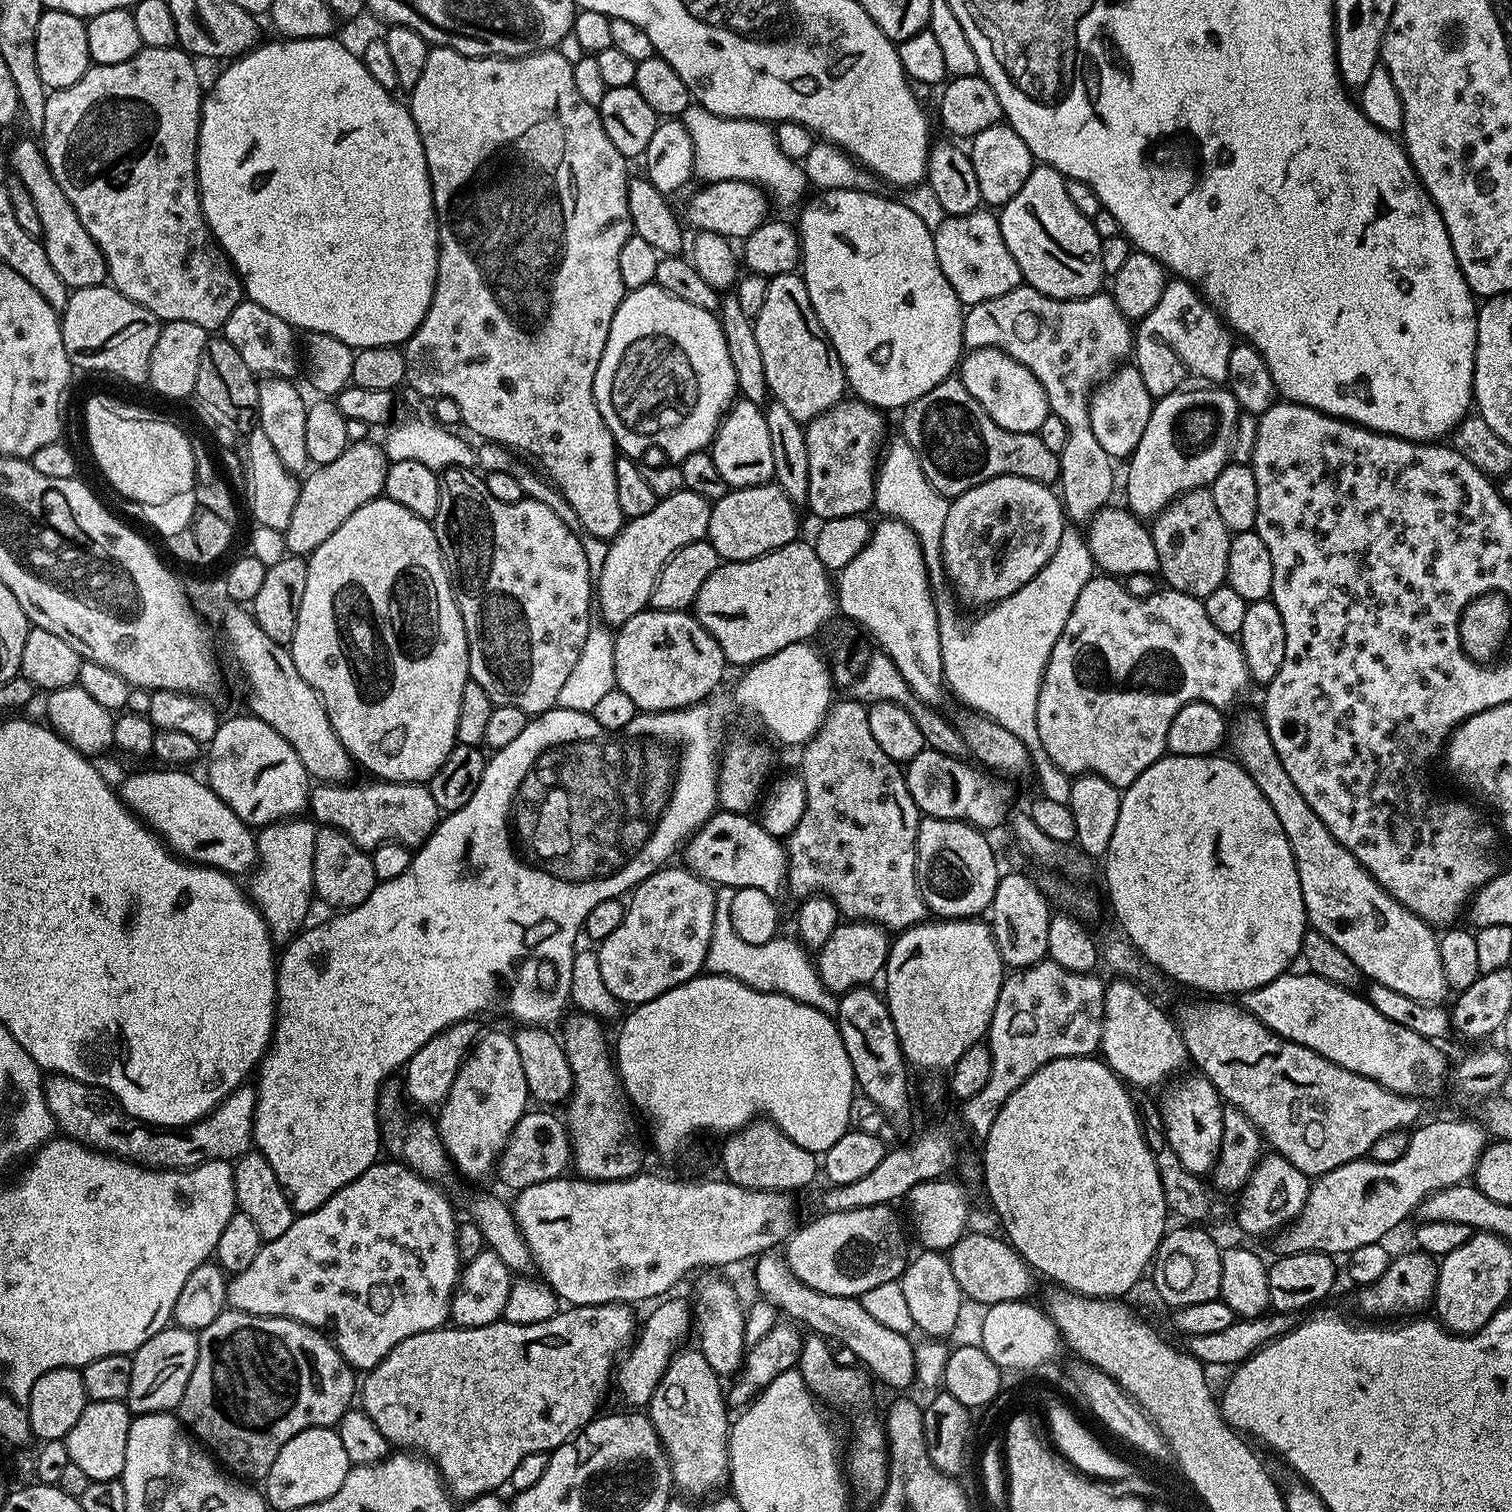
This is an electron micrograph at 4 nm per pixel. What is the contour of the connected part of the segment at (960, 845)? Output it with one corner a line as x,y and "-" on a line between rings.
924,816
921,819
916,839
916,881
920,887
921,898
937,917
976,918
991,909
994,890
1000,881
1002,868
996,865
992,844
984,836
987,835
981,829
967,824
964,820
947,820
933,816

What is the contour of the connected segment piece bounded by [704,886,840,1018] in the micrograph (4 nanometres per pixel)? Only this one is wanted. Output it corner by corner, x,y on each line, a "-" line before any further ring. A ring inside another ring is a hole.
730,886
716,888
716,921
710,950
704,963
705,969
711,975
729,976
759,992
780,992
784,996
822,1010
822,1014
835,1018
840,1009
840,996
831,992
826,982
822,982
809,949
805,948
799,939
777,938
765,944
755,944
738,938
730,922
730,902
735,893
736,889

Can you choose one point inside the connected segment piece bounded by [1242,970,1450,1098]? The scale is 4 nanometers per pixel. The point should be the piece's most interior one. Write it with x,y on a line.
1336,1022

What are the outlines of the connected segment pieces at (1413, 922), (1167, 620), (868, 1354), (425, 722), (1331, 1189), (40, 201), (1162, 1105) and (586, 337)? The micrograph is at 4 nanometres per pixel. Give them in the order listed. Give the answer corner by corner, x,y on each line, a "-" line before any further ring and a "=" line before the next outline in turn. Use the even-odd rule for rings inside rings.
1244,712
1233,724
1231,721
1230,744
1231,740
1233,752
1231,755
1236,763
1243,766
1246,774
1254,778
1254,786
1262,790
1274,814
1278,814
1278,822
1282,822
1286,842
1290,842
1290,850
1294,854
1298,882
1302,882
1302,902
1305,910
1308,911
1308,924
1315,931
1330,938
1330,942
1334,942
1334,946
1338,946
1338,950
1342,950
1342,954
1346,954
1346,958
1350,958
1350,962
1354,962
1354,966
1358,966
1358,970
1369,981
1390,986
1390,990
1398,990
1398,994
1406,994
1406,998
1414,998
1424,1004
1440,1004
1443,996
1449,995
1450,989
1446,982
1446,974
1442,970
1440,942
1437,933
1432,933
1435,932
1433,925
1426,923
1418,914
1402,907
1360,865
1358,858
1354,858
1354,854
1350,854
1350,850
1346,850
1346,846
1338,843
1334,834
1330,834
1330,830
1326,830
1326,822
1322,822
1322,818
1318,818
1318,814
1310,810
1298,786
1290,782
1290,774
1286,774
1286,766
1282,766
1282,758
1278,758
1278,750
1274,750
1274,742
1270,742
1270,734
1264,725
1263,715
1256,713
1255,716
1252,712
=
1096,574
1082,586
1076,608
1070,610
1070,618
1066,618
1066,626
1048,659
1038,694
1038,738
1042,738
1046,754
1069,776
1101,776
1123,790
1134,783
1142,770
1165,755
1170,722
1174,722
1174,714
1178,714
1182,706
1201,700
1228,710
1247,690
1248,684
1250,677
1239,639
1222,634
1222,630
1210,622
1201,597
1157,590
1146,598
1134,598
1119,579
-
1087,604
1093,604
1096,609
1091,612
-
1140,648
1148,648
1148,660
1143,661
1144,665
1148,664
1148,696
1132,696
1132,688
1124,688
1124,684
1132,684
1132,680
1124,680
1124,664
1136,664
-
1092,688
1100,692
1096,700
1092,700
=
764,1253
756,1261
754,1278
761,1296
771,1307
784,1313
791,1321
808,1326
815,1335
832,1339
856,1354
859,1363
876,1379
892,1388
906,1388
915,1383
916,1358
913,1341
877,1322
863,1308
857,1297
840,1297
818,1293
804,1285
789,1268
785,1257
777,1253
=
377,498
354,510
354,514
350,514
350,518
346,518
346,522
342,522
342,526
338,526
338,530
334,530
334,534
330,534
330,538
322,542
322,546
312,551
307,561
306,590
302,593
298,626
290,645
298,674
302,674
302,678
306,678
306,682
310,682
312,689
320,695
330,718
330,726
334,726
342,746
359,767
361,764
366,771
373,772
376,775
373,777
380,782
422,784
431,781
458,743
458,706
462,706
462,690
470,678
468,635
464,629
460,607
456,605
456,594
446,567
446,552
438,542
435,527
429,521
418,518
418,514
406,510
406,506
398,506
398,502
387,498
=
1472,1120
1421,1123
1409,1135
1402,1158
1394,1162
1361,1158
1315,1177
1300,1215
1275,1233
1273,1253
1289,1256
1299,1252
1321,1252
1333,1258
1344,1258
1349,1252
1358,1250
1358,1246
1381,1243
1385,1239
1383,1236
1390,1235
1411,1212
1413,1215
1427,1196
1446,1186
1465,1183
1475,1173
1490,1136
1483,1124
=
32,140
18,141
12,148
12,168
14,176
25,184
37,206
46,258
50,258
50,266
54,266
58,278
62,278
62,282
66,282
72,290
104,284
108,280
108,267
102,250
98,250
94,238
86,234
86,226
82,226
74,206
70,206
66,194
62,194
62,186
58,186
54,174
48,168
43,147
37,141
36,144
=
1193,1074
1184,1081
1179,1080
1171,1083
1168,1086
1170,1088
1163,1089
1164,1097
1158,1101
1158,1109
1164,1124
1167,1151
1176,1156
1186,1170
1200,1178
1203,1177
1203,1172
1204,1175
1211,1173
1216,1159
1220,1156
1226,1105
1220,1099
1218,1090
1214,1090
1214,1086
1206,1077
=
433,47
426,58
426,66
422,66
422,78
410,89
412,104
410,111
414,118
414,126
418,126
418,134
422,138
422,150
426,150
426,166
430,174
432,183
432,197
436,207
436,218
440,222
440,257
438,258
438,274
436,275
436,285
434,286
434,298
430,302
430,310
426,310
426,318
418,326
418,330
408,339
408,343
403,345
402,351
406,358
406,374
404,379
407,387
412,387
420,396
432,396
431,398
443,398
452,400
458,405
458,410
462,410
460,424
468,427
479,439
493,444
502,444
505,449
513,450
517,448
520,452
525,452
528,456
533,456
541,464
543,475
555,487
559,488
560,493
574,506
576,516
580,520
580,528
585,532
594,534
598,538
611,542
624,528
626,517
622,514
622,506
618,506
618,486
616,485
616,461
618,459
618,449
616,440
610,434
606,422
596,405
594,398
594,374
598,370
598,362
602,358
602,350
606,350
606,338
610,334
610,322
614,322
614,314
618,306
624,301
626,289
623,284
622,274
619,273
619,255
622,252
622,246
626,245
627,240
633,236
632,219
630,218
630,206
628,205
628,181
630,171
628,172
629,161
610,142
610,137
606,135
606,130
602,126
602,118
597,105
586,102
582,94
578,94
578,86
574,86
573,61
567,60
563,56
563,51
549,50
546,52
535,52
529,56
467,56
458,54
458,50
449,48

